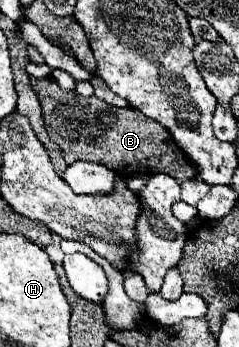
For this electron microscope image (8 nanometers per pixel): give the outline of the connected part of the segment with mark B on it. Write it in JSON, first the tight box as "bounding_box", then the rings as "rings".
{"bounding_box":[29,77,197,183],"rings":[[[29,77],[33,91],[37,93],[43,109],[45,129],[49,137],[61,147],[67,165],[75,161],[95,161],[117,171],[123,177],[133,177],[135,173],[169,173],[183,183],[185,179],[197,175],[195,167],[189,163],[187,155],[173,143],[169,131],[153,119],[133,111],[131,107],[117,109],[103,103],[95,95],[81,97],[75,91],[59,89],[51,77]]]}

